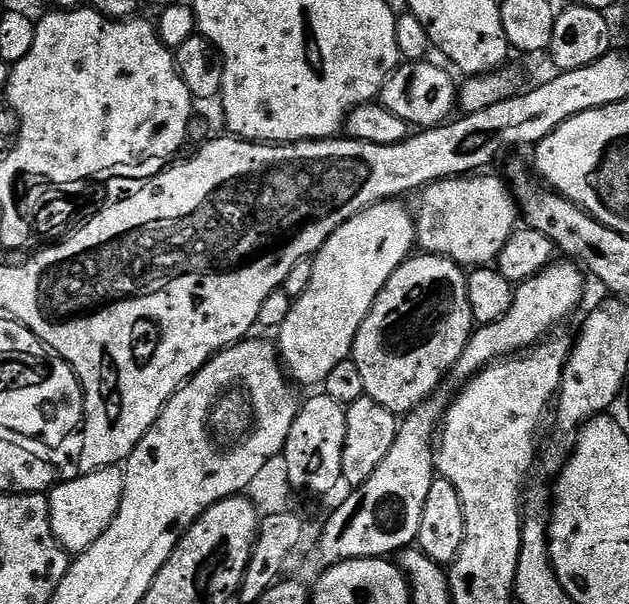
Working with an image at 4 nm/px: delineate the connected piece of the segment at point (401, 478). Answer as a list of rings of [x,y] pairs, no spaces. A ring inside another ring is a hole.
[[[438,397],[427,398],[401,419],[396,440],[392,448],[388,448],[388,456],[380,460],[380,468],[368,476],[361,488],[351,489],[338,510],[331,512],[318,538],[318,547],[306,562],[310,580],[317,579],[323,570],[338,562],[353,558],[386,558],[417,543],[424,500],[428,500],[428,488],[432,488],[436,477],[436,435],[448,405],[447,399]]]

